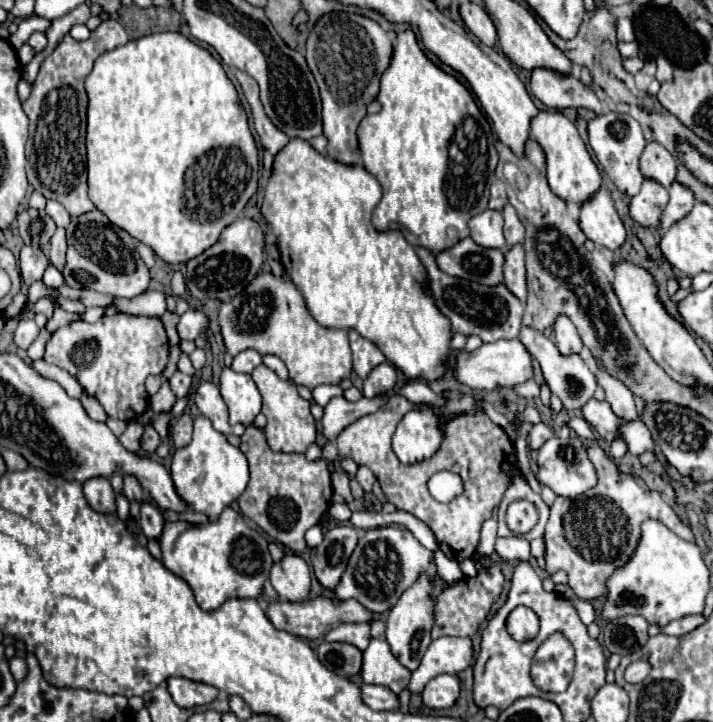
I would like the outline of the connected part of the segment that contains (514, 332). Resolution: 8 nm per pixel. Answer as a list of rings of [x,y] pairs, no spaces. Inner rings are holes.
[[[416,248],[416,252],[418,252],[422,264],[428,270],[428,278],[432,282],[432,294],[436,298],[438,308],[452,322],[452,332],[462,332],[464,336],[476,334],[484,342],[496,342],[496,340],[502,340],[502,338],[506,338],[506,340],[518,338],[520,326],[522,326],[524,306],[522,306],[522,302],[516,302],[516,296],[504,284],[500,284],[500,286],[480,286],[476,282],[468,282],[468,280],[462,280],[462,278],[448,276],[438,268],[436,258],[430,250]]]

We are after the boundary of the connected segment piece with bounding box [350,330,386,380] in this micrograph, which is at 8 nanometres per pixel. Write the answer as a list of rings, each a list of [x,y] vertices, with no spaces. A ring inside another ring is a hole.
[[[350,330],[350,348],[354,354],[354,372],[364,380],[372,368],[386,362],[384,354],[376,348],[374,342],[362,338],[356,330]]]

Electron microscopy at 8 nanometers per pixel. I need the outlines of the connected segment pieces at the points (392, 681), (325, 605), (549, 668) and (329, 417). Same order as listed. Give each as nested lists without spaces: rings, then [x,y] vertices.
[[[372,638],[370,646],[362,656],[362,680],[366,684],[388,686],[392,692],[400,694],[408,686],[408,670],[392,658],[384,638]]]
[[[318,596],[318,598],[306,600],[306,602],[288,602],[288,600],[268,602],[266,616],[278,630],[284,630],[288,634],[294,634],[294,636],[300,636],[306,640],[316,640],[316,638],[322,638],[328,630],[336,628],[340,622],[368,622],[372,614],[368,610],[364,610],[364,606],[360,606],[360,602],[356,602],[356,600],[348,600],[348,602],[336,600],[334,602],[330,598]]]
[[[562,632],[548,636],[536,650],[530,666],[532,682],[544,692],[564,692],[574,670],[574,648]]]
[[[388,394],[384,396],[376,396],[372,400],[362,398],[358,402],[348,402],[346,398],[332,398],[326,406],[324,406],[324,416],[322,416],[322,434],[326,440],[336,440],[336,436],[350,426],[352,422],[356,422],[358,418],[376,412],[384,400],[388,398]]]

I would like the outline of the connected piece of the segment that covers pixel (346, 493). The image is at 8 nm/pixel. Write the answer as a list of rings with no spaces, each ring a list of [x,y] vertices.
[[[332,476],[332,486],[334,486],[334,492],[338,492],[338,494],[342,494],[344,498],[346,498],[346,502],[348,504],[352,504],[354,502],[354,498],[352,498],[352,494],[350,494],[350,486],[348,486],[348,476]]]

